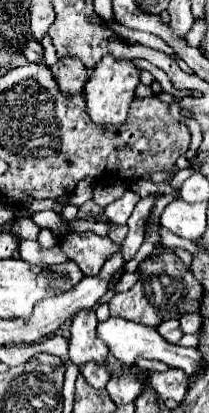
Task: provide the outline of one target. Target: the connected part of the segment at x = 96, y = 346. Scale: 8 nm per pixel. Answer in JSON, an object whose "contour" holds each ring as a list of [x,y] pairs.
{"contour":[[[94,308],[80,310],[72,318],[70,326],[70,360],[76,366],[82,366],[86,362],[98,362],[104,364],[108,356],[106,344],[96,336],[98,318],[94,314]]]}

